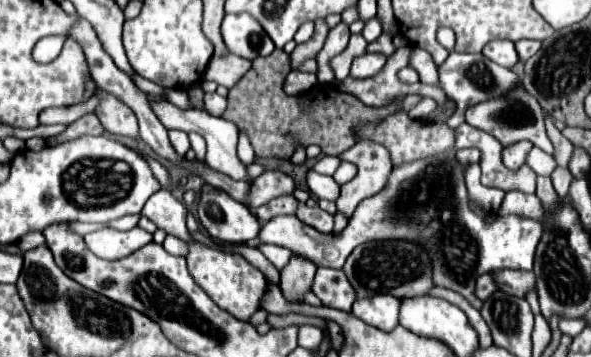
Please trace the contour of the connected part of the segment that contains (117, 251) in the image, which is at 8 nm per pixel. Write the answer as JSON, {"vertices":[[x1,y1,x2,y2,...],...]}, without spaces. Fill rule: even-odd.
{"vertices":[[139,226,127,232,113,230,113,228,101,228,91,234,85,234,83,238,85,238,87,248,95,256,105,258,105,260,119,260,123,256,129,256,153,240,153,236]]}

